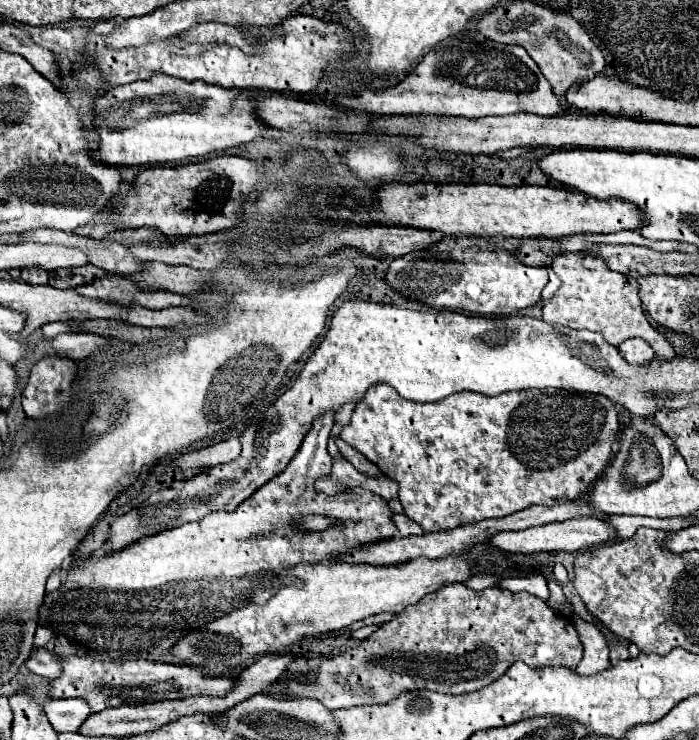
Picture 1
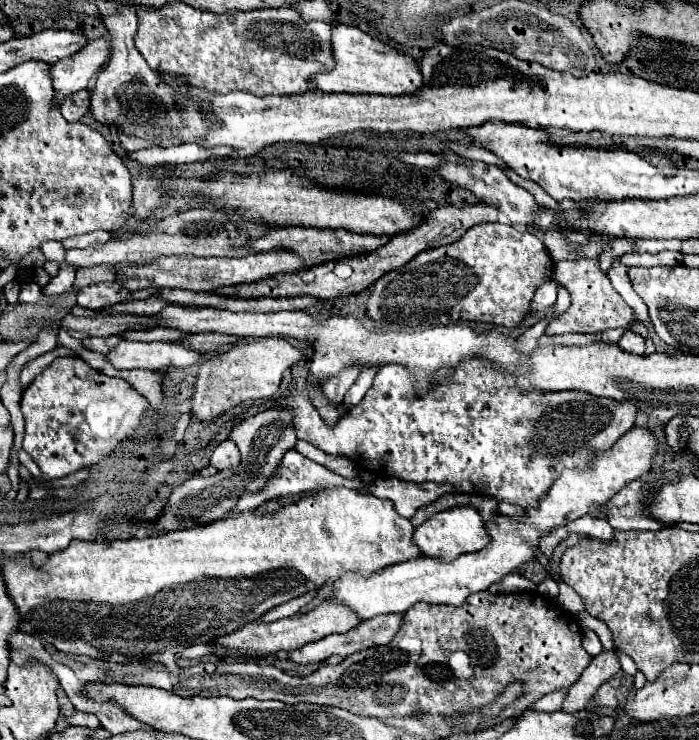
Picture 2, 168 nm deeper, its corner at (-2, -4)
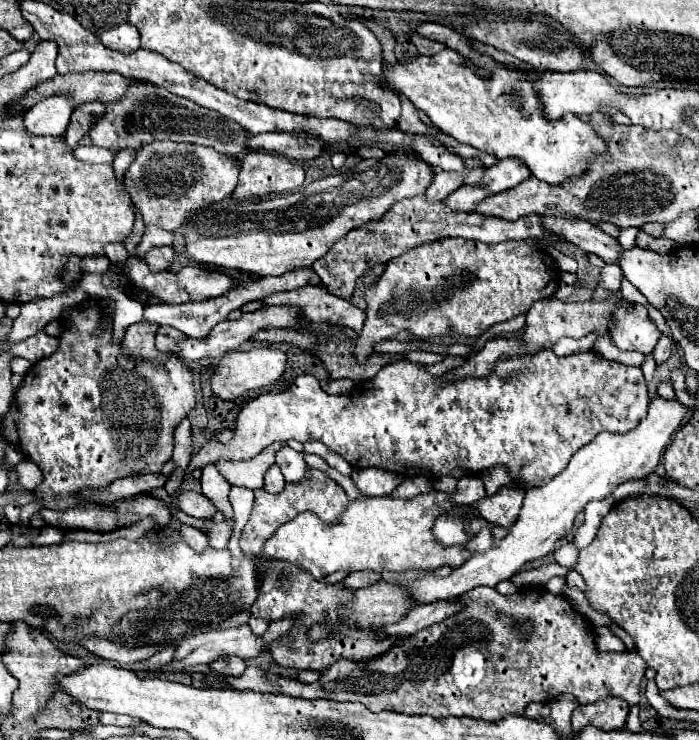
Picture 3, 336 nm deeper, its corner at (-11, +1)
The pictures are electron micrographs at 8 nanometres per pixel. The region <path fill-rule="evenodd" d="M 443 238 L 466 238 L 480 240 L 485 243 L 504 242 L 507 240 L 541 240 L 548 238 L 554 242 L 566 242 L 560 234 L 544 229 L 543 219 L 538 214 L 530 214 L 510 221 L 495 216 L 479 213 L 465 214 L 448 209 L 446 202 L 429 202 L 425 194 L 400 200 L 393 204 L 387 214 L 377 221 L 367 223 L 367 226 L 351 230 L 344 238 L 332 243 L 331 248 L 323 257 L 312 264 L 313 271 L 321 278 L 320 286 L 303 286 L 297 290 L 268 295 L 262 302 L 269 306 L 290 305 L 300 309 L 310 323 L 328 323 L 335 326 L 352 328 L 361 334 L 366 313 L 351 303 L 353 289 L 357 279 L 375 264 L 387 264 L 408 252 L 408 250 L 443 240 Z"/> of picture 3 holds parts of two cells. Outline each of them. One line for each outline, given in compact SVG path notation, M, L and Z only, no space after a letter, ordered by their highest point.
M425 194L400 200L393 204L387 214L377 221L367 223L367 226L351 230L344 238L332 243L331 248L323 257L312 264L313 271L321 278L323 287L330 294L350 301L357 279L375 264L387 264L408 252L408 250L443 240L443 238L466 238L480 240L485 243L504 242L507 240L541 240L548 238L554 242L566 242L560 234L544 229L543 219L538 214L530 214L510 221L495 216L479 213L465 214L448 209L446 202L429 202Z
M303 286L297 290L268 295L262 302L269 306L290 305L300 309L310 323L328 323L352 328L361 334L366 313L347 299L330 294L326 287Z

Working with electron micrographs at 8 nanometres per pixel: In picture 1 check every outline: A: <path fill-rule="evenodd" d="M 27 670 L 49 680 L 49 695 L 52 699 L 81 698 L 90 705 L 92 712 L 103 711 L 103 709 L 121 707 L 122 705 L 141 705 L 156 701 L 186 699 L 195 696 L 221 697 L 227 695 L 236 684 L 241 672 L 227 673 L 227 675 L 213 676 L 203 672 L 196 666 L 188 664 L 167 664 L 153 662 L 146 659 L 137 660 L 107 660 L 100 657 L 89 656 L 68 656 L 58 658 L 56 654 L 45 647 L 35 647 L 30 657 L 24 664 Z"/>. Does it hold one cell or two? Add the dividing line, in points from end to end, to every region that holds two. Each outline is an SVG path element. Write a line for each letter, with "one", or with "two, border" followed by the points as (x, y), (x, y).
A: two, border (59, 658), (61, 674), (49, 680)

